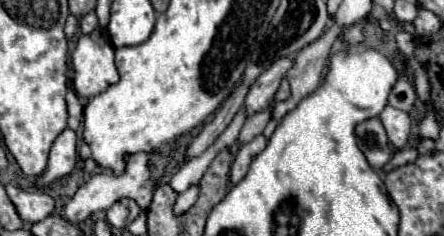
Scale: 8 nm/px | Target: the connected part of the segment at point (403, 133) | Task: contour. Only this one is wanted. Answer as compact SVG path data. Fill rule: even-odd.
M386 106L380 112L380 120L386 128L388 140L396 146L396 148L404 148L408 142L408 134L410 134L410 120L408 114L402 110L396 110L392 106Z

